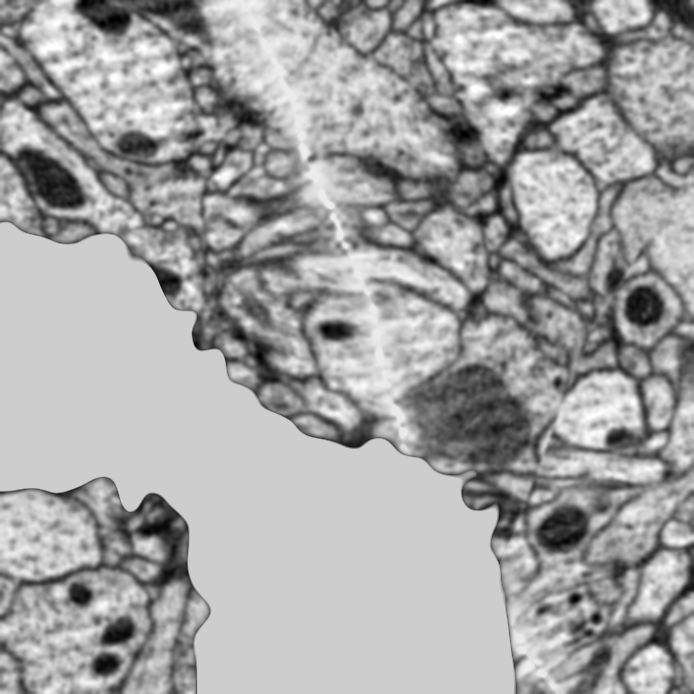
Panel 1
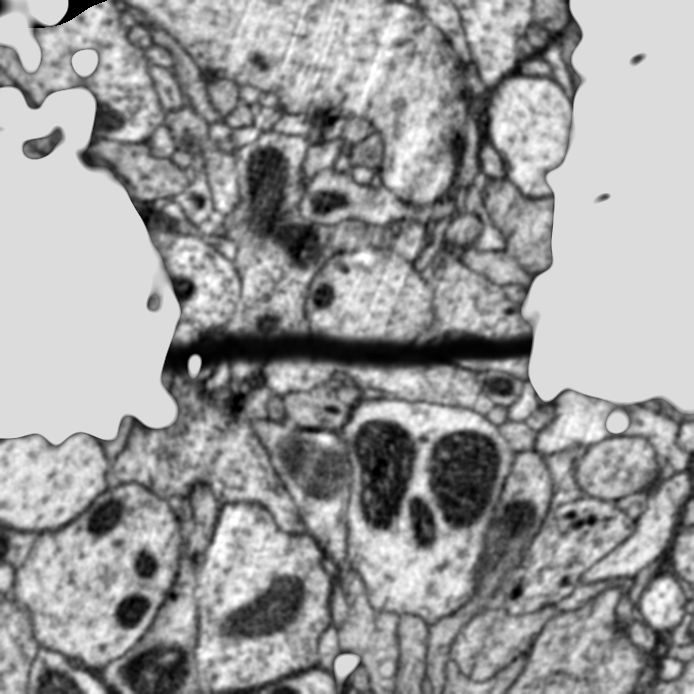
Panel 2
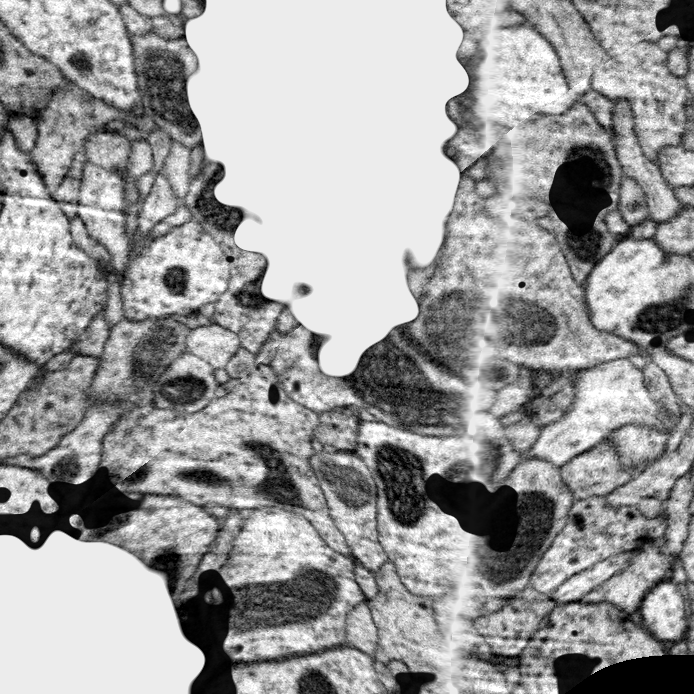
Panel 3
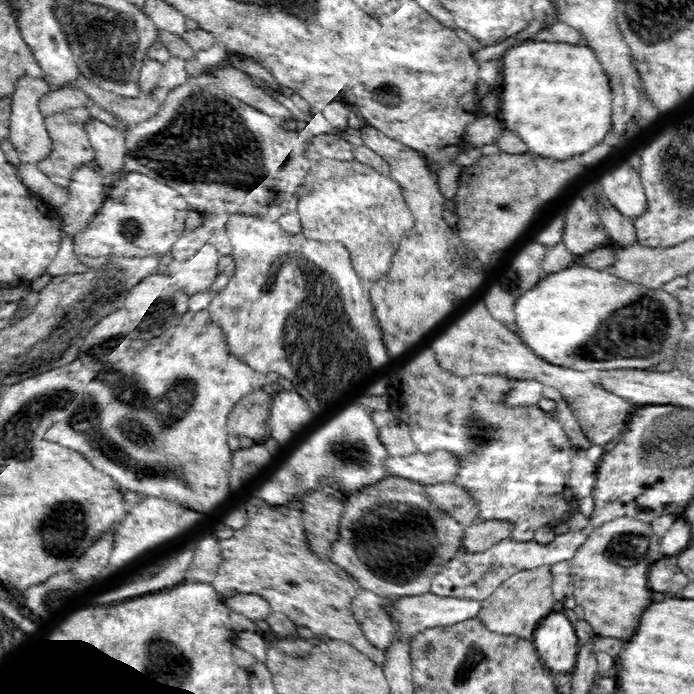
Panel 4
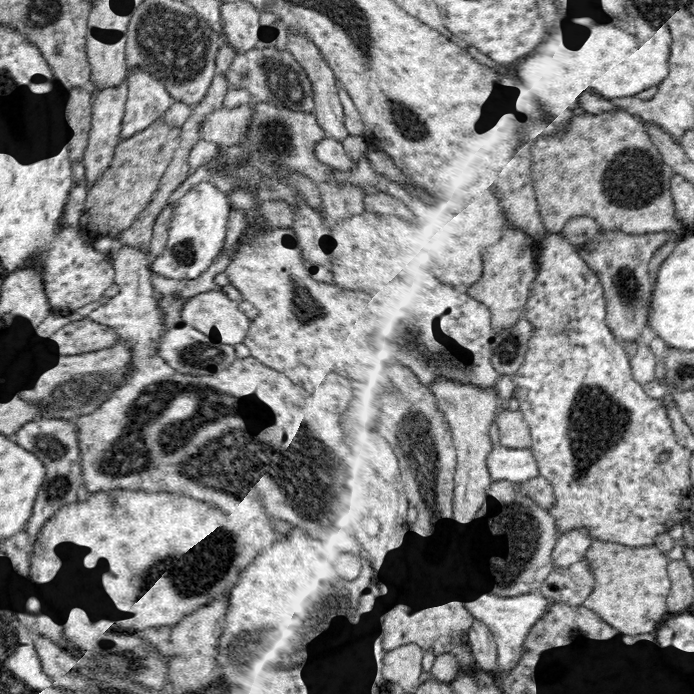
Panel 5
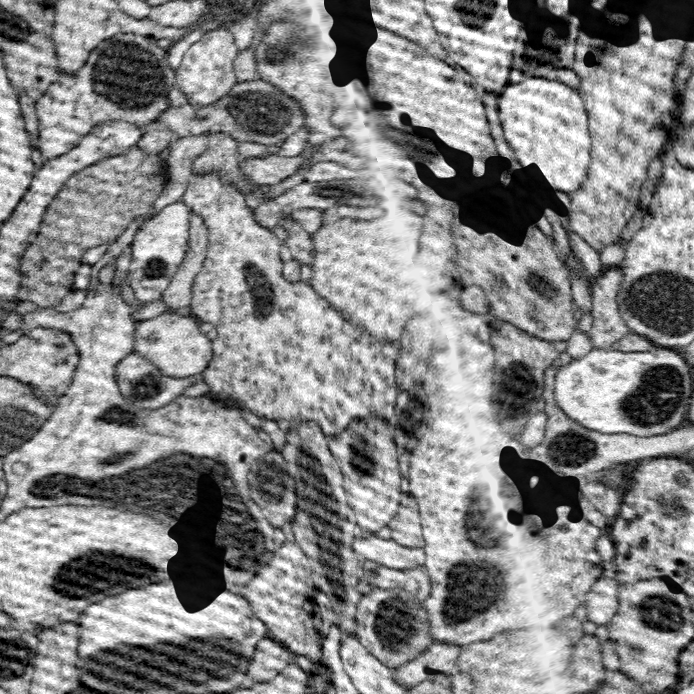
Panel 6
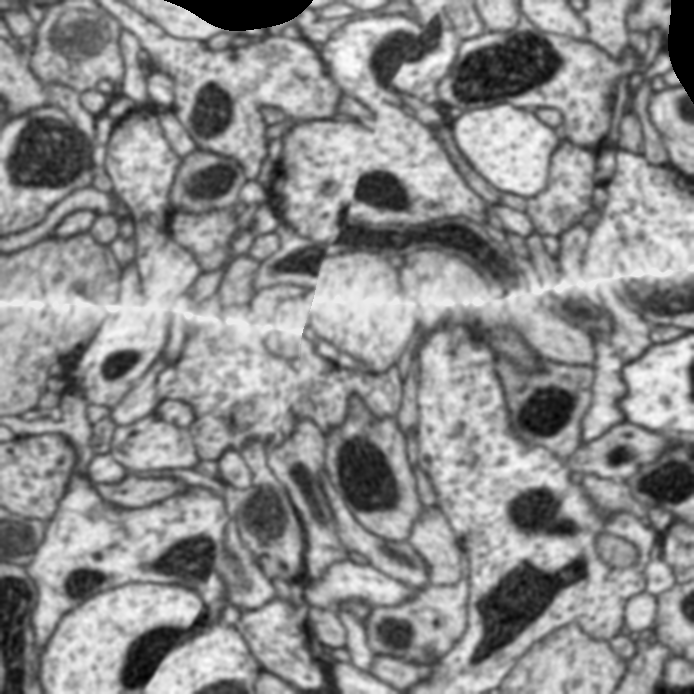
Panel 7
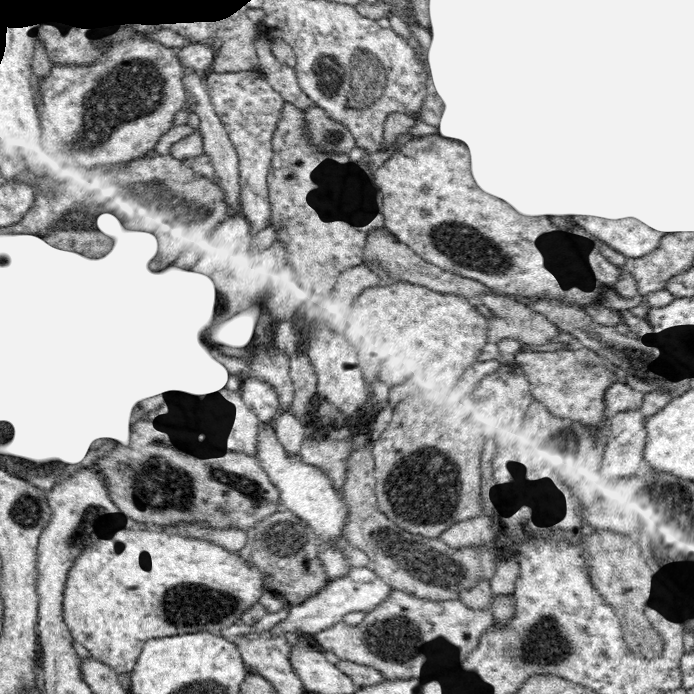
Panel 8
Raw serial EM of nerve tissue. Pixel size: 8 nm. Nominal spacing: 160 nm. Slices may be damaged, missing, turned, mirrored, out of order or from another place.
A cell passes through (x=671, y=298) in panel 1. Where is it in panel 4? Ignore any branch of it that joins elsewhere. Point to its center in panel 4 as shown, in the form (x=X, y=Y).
(x=584, y=231)

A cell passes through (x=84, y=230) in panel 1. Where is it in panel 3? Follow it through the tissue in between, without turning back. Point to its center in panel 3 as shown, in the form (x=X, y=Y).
(x=72, y=113)

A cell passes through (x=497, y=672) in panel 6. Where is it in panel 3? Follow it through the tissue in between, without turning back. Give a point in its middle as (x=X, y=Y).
(x=627, y=588)

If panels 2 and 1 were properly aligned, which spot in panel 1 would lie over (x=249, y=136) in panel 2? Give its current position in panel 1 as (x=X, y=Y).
(x=250, y=171)

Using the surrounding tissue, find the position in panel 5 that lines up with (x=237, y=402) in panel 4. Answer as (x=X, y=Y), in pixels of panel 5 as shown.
(x=342, y=407)

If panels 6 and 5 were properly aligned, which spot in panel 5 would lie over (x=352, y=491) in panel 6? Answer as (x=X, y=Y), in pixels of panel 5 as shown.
(x=448, y=403)

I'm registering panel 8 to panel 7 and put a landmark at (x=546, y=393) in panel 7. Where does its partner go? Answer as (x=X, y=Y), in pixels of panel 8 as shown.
(x=573, y=423)

